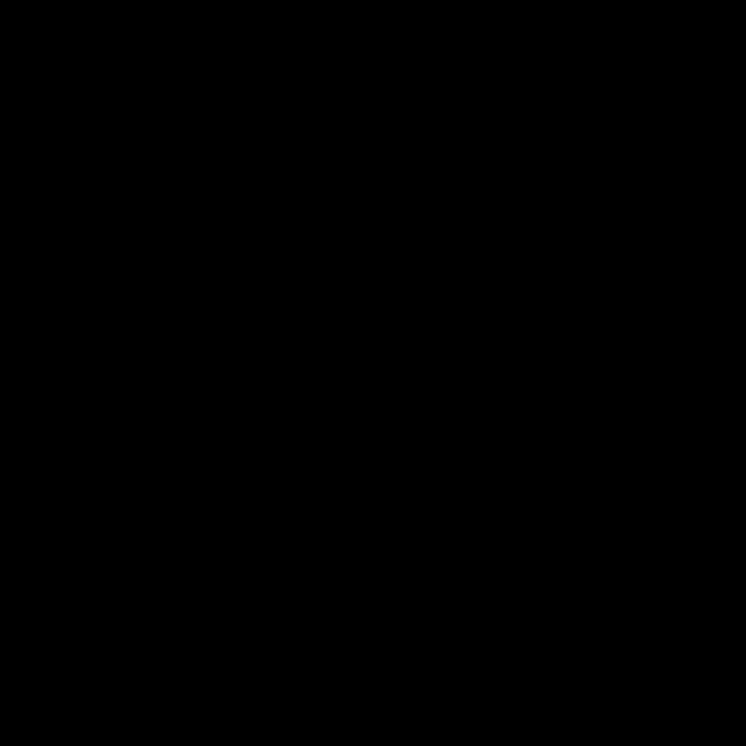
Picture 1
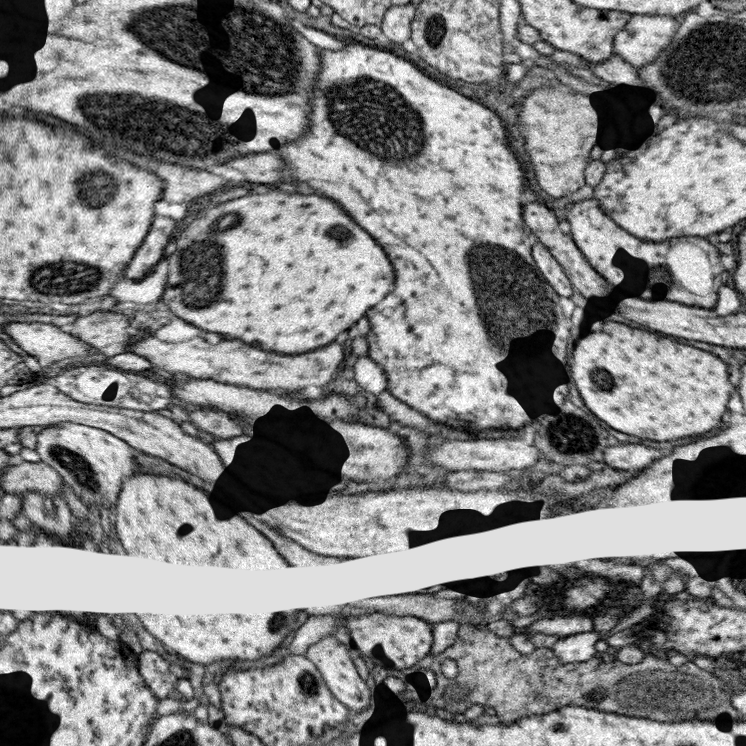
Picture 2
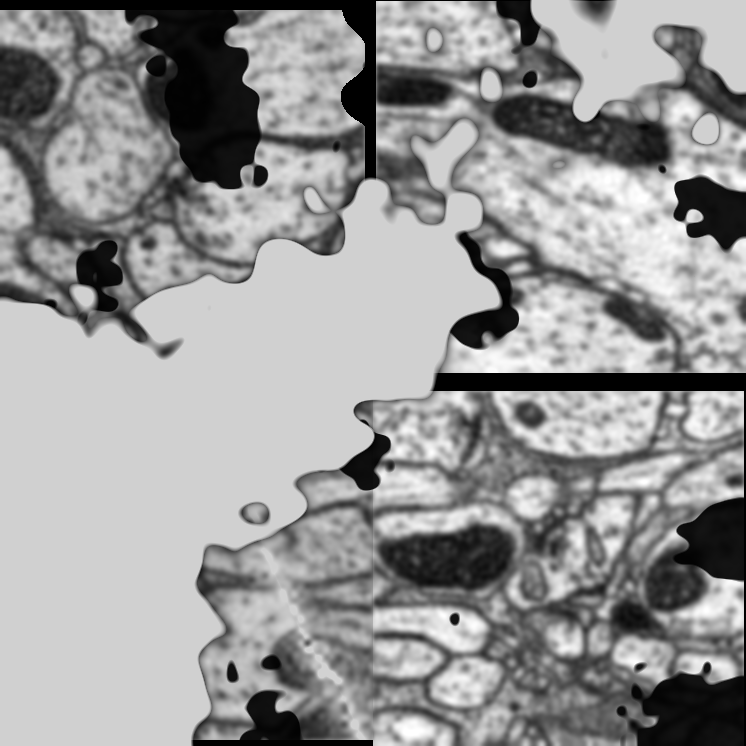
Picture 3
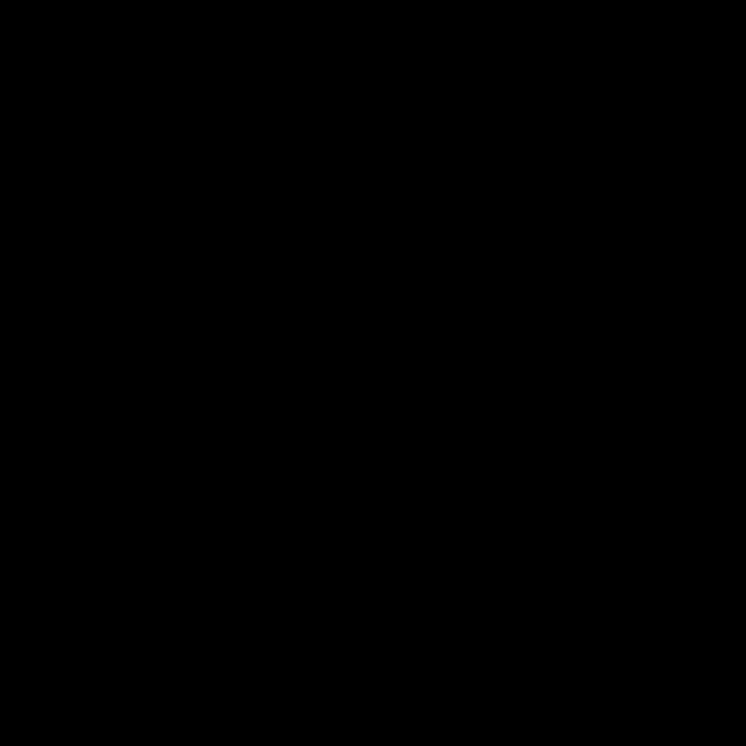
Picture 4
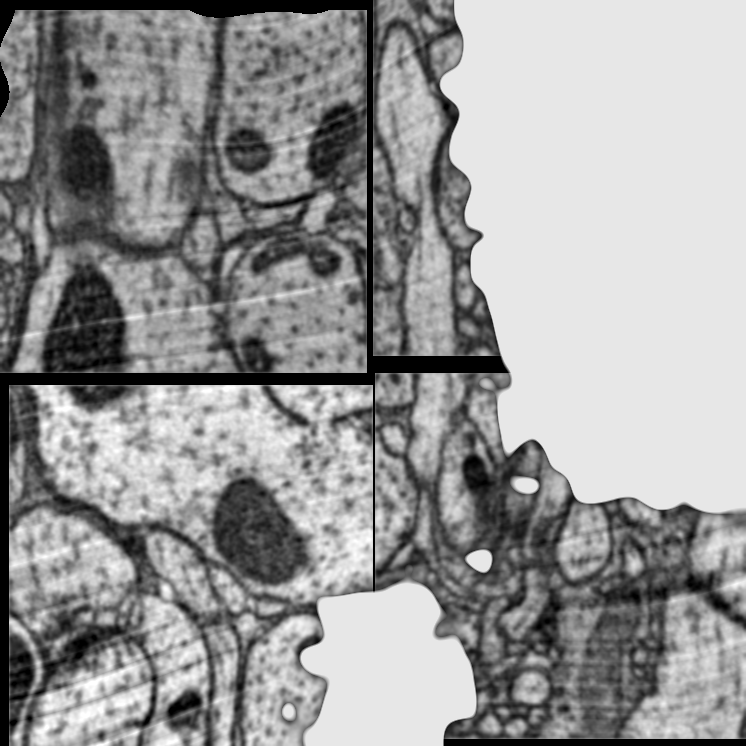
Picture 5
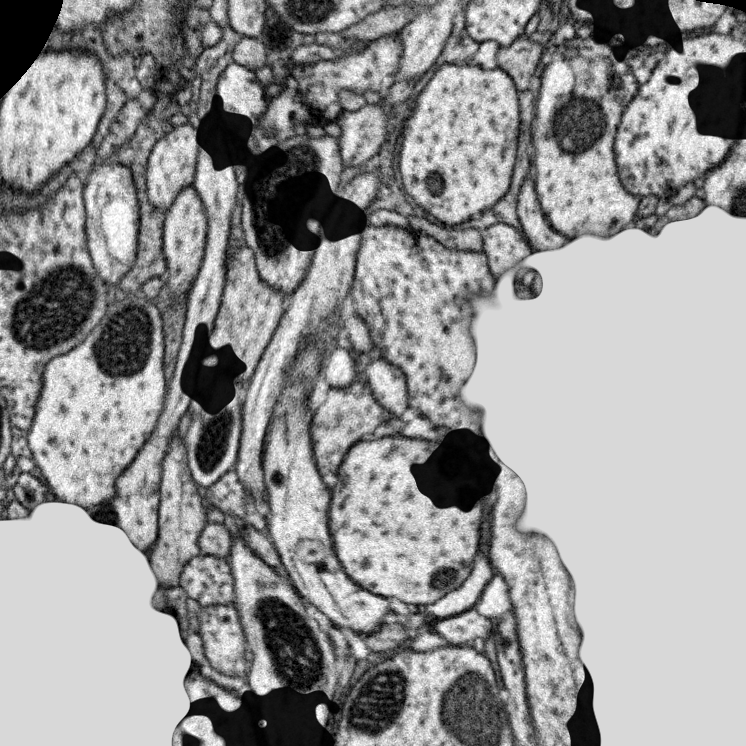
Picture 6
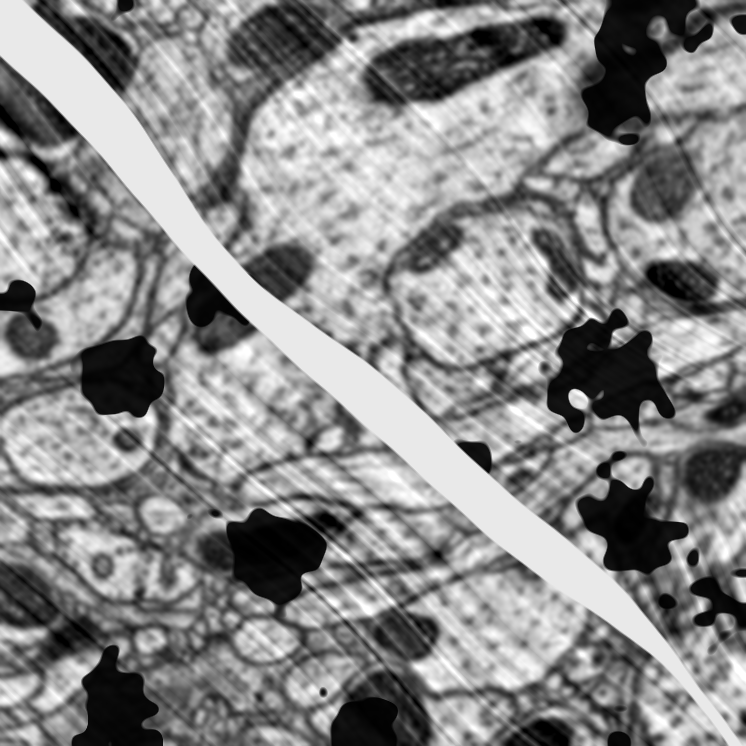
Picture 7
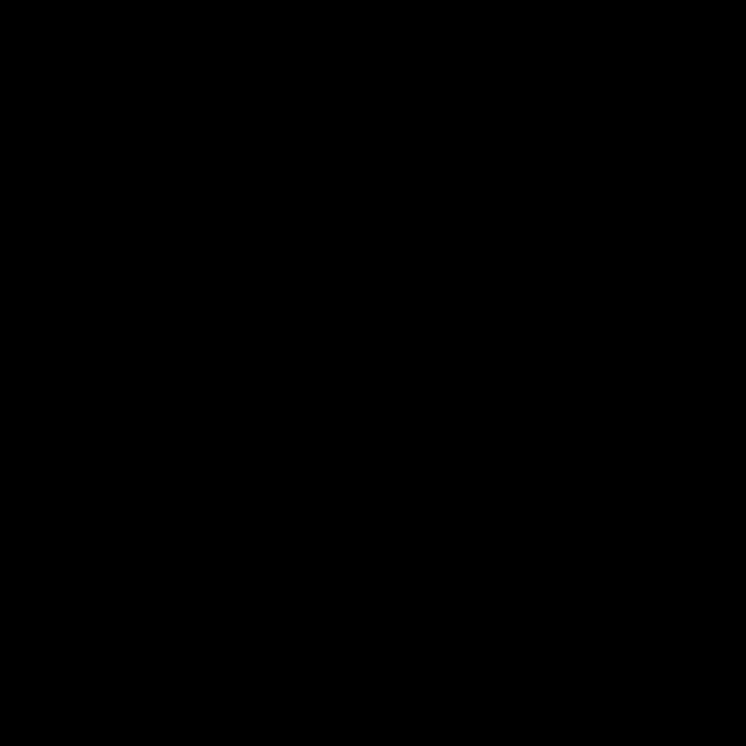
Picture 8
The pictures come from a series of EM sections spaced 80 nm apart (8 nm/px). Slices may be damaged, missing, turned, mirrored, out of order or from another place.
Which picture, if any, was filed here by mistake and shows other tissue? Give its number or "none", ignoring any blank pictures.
none

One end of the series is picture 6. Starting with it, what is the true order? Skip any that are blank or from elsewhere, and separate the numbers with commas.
6, 3, 7, 5, 2

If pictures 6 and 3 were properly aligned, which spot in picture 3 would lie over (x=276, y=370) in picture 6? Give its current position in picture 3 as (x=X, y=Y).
(x=322, y=489)

